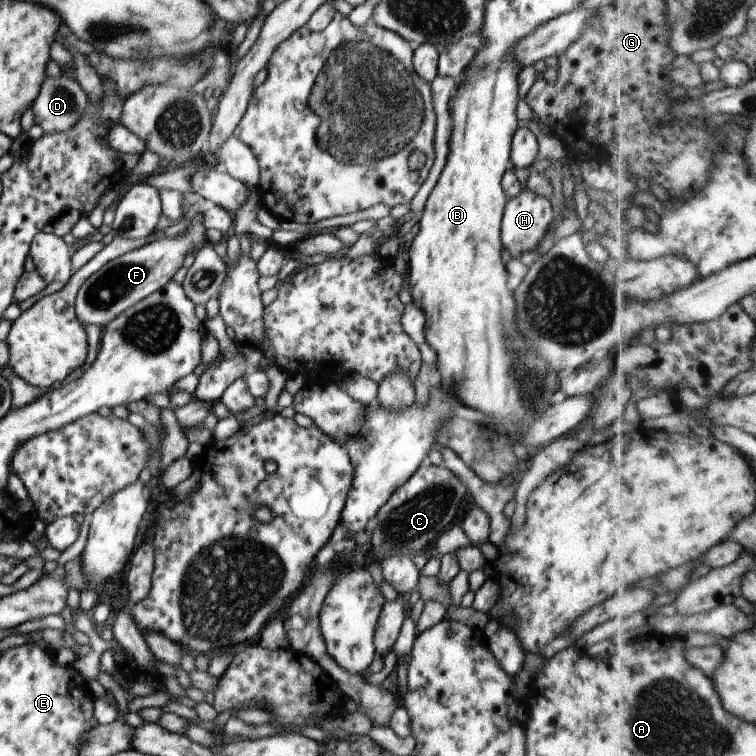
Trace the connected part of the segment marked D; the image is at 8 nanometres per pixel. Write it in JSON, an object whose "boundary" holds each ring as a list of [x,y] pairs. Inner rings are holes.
{"boundary":[[[62,75],[54,78],[46,76],[36,100],[32,102],[31,110],[35,124],[38,124],[45,134],[53,134],[54,132],[66,132],[68,128],[72,128],[80,120],[80,116],[84,116],[88,104],[86,92],[73,76]]]}

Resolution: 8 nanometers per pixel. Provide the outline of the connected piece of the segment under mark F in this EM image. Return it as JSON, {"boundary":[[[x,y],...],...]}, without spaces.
{"boundary":[[[202,213],[196,214],[194,220],[188,224],[186,232],[182,232],[180,236],[153,240],[142,248],[132,250],[104,264],[78,290],[74,312],[80,324],[84,326],[93,324],[103,329],[124,310],[128,310],[169,284],[178,270],[183,267],[184,256],[190,252],[196,253],[196,250],[208,243],[206,232],[202,224]]]}

